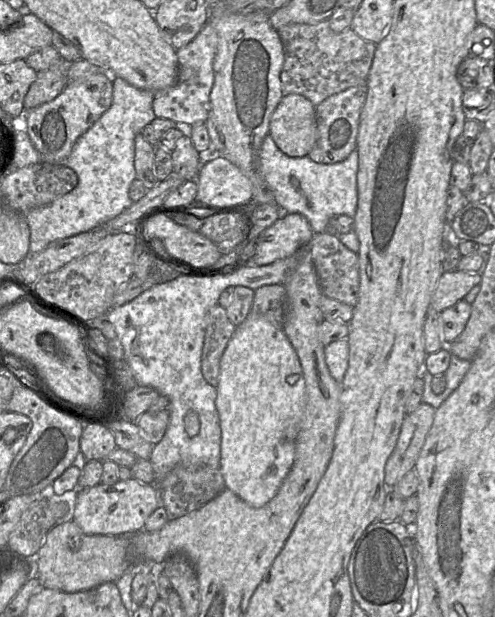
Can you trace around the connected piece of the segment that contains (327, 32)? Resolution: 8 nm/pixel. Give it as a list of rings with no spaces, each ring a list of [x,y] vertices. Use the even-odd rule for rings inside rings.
[[[328,20],[316,25],[290,24],[278,31],[284,50],[281,71],[283,95],[299,94],[316,107],[326,98],[351,87],[366,84],[376,45],[362,39],[353,30],[333,32]]]

